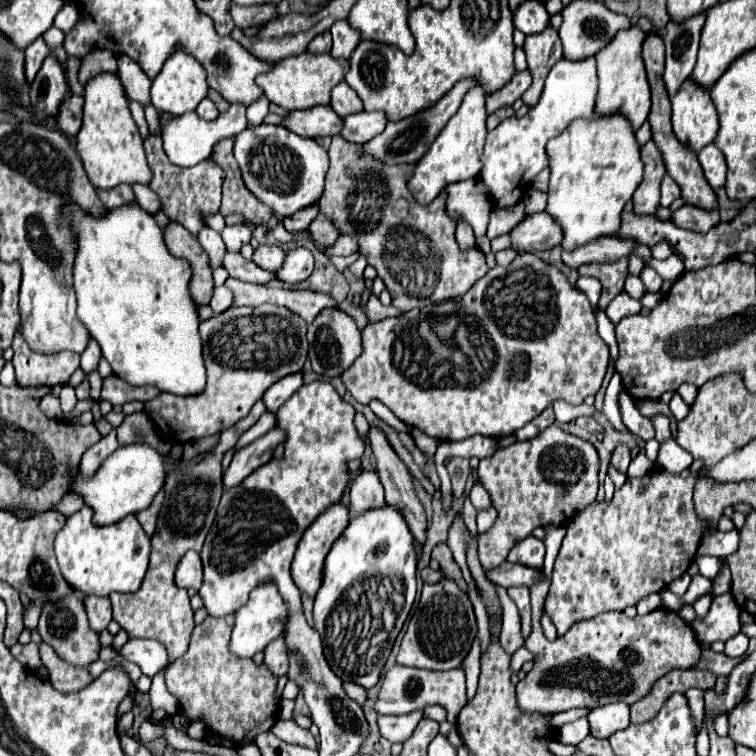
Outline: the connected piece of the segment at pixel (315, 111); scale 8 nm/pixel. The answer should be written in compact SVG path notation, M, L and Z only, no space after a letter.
M314 106L312 110L296 110L290 112L280 126L288 128L290 132L304 136L304 138L318 138L318 136L336 136L340 134L342 118L332 112L328 106Z

